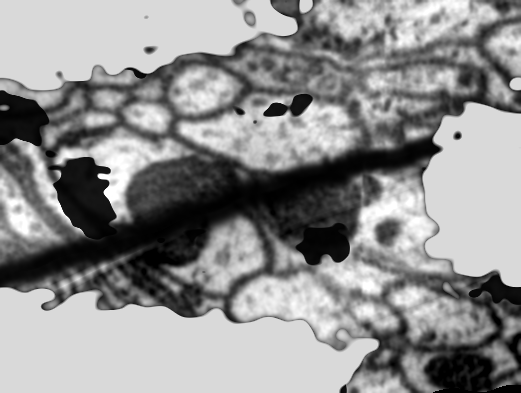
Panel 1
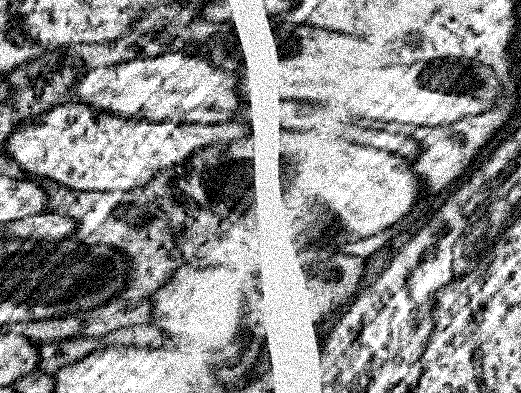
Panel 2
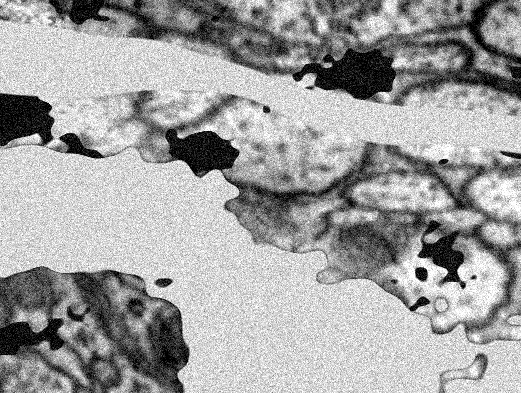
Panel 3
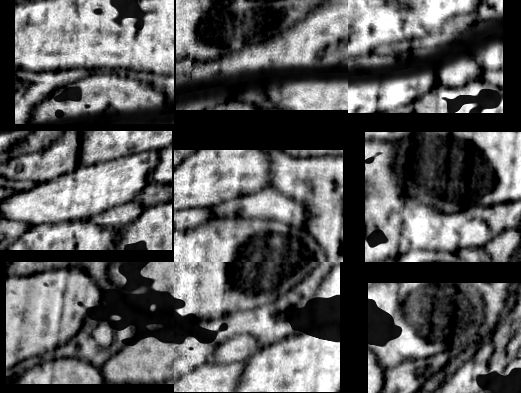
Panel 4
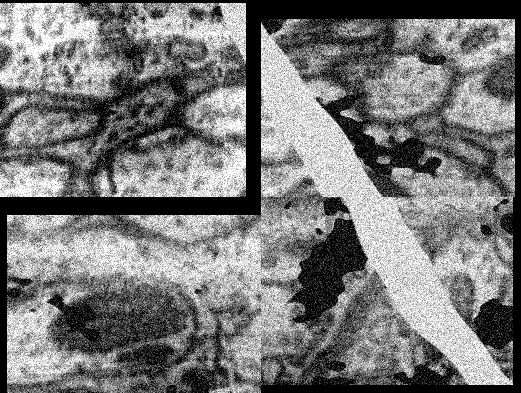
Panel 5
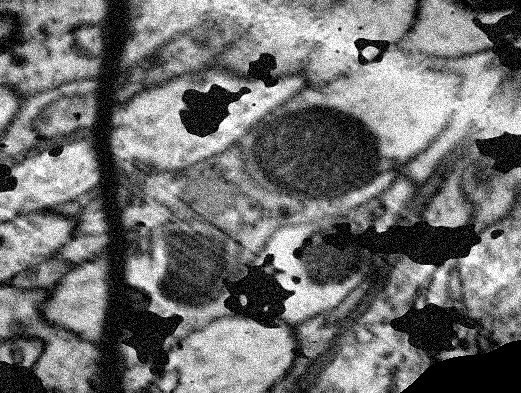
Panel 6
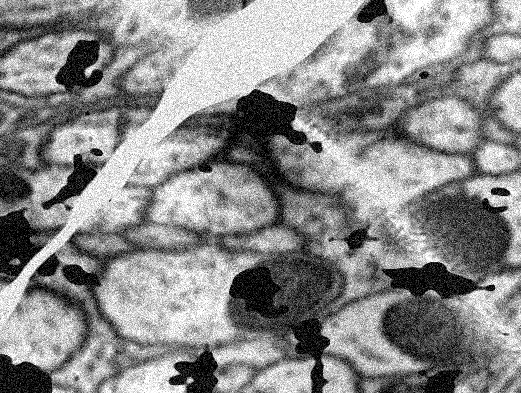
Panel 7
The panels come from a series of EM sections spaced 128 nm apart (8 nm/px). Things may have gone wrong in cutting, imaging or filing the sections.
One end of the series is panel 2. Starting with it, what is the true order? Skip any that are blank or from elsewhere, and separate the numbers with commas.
2, 5, 3, 6, 1, 7, 4

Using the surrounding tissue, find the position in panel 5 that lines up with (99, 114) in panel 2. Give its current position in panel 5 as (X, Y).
(153, 140)

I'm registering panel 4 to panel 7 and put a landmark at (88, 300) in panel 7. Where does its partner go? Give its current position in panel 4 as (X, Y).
(79, 279)

